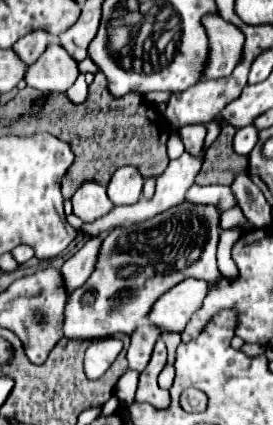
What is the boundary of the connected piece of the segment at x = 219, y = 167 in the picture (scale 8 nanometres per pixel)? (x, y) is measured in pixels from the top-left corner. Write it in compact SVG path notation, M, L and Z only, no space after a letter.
M226 126L222 130L224 130L224 134L220 134L208 150L206 162L202 164L202 170L198 174L198 184L230 186L234 182L234 178L248 168L248 158L238 156L232 148L232 138L236 134L236 128Z

